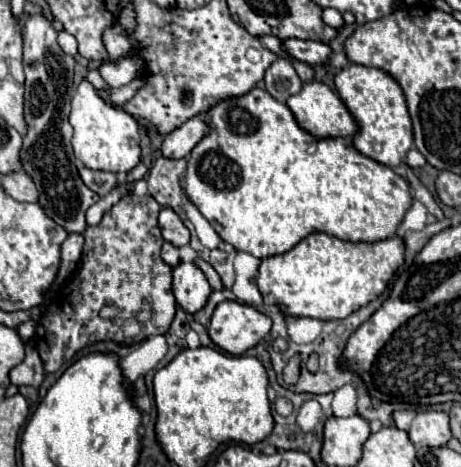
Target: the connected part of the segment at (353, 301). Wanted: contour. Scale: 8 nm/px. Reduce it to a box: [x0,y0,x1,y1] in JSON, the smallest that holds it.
[255,232,405,322]

